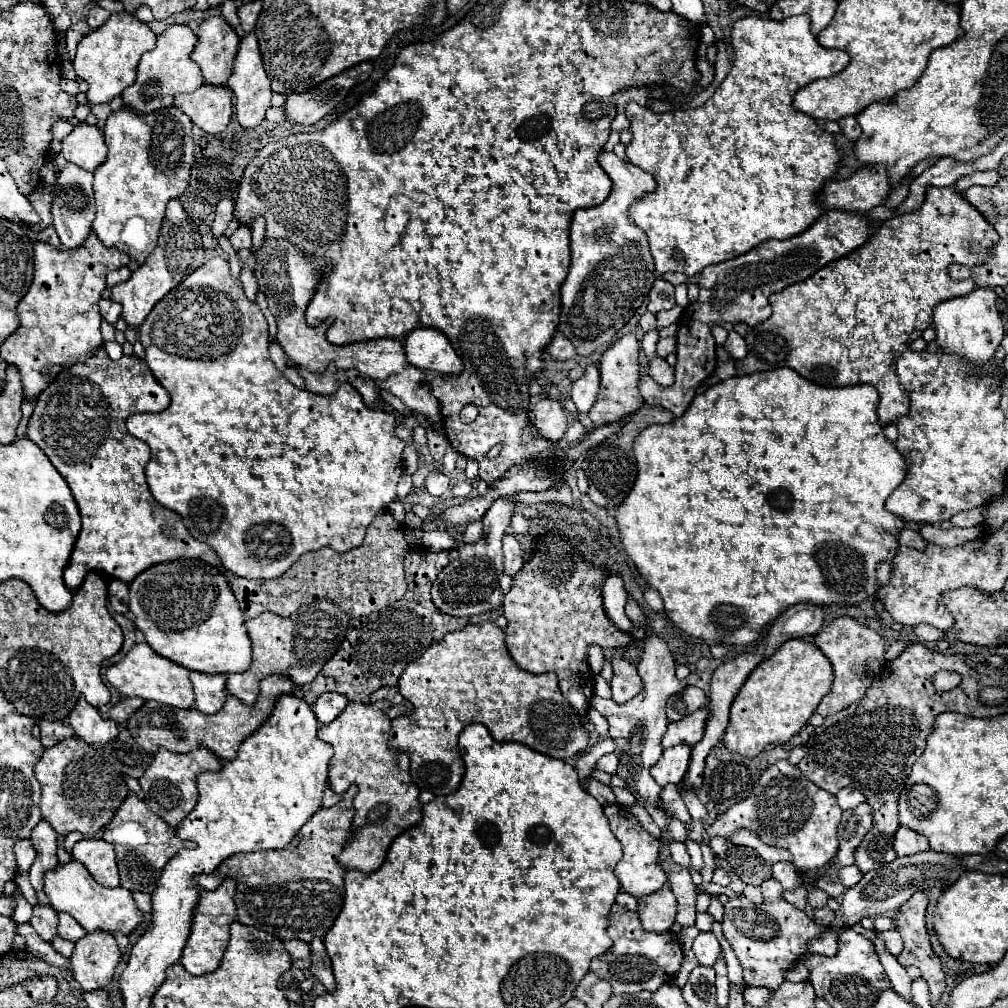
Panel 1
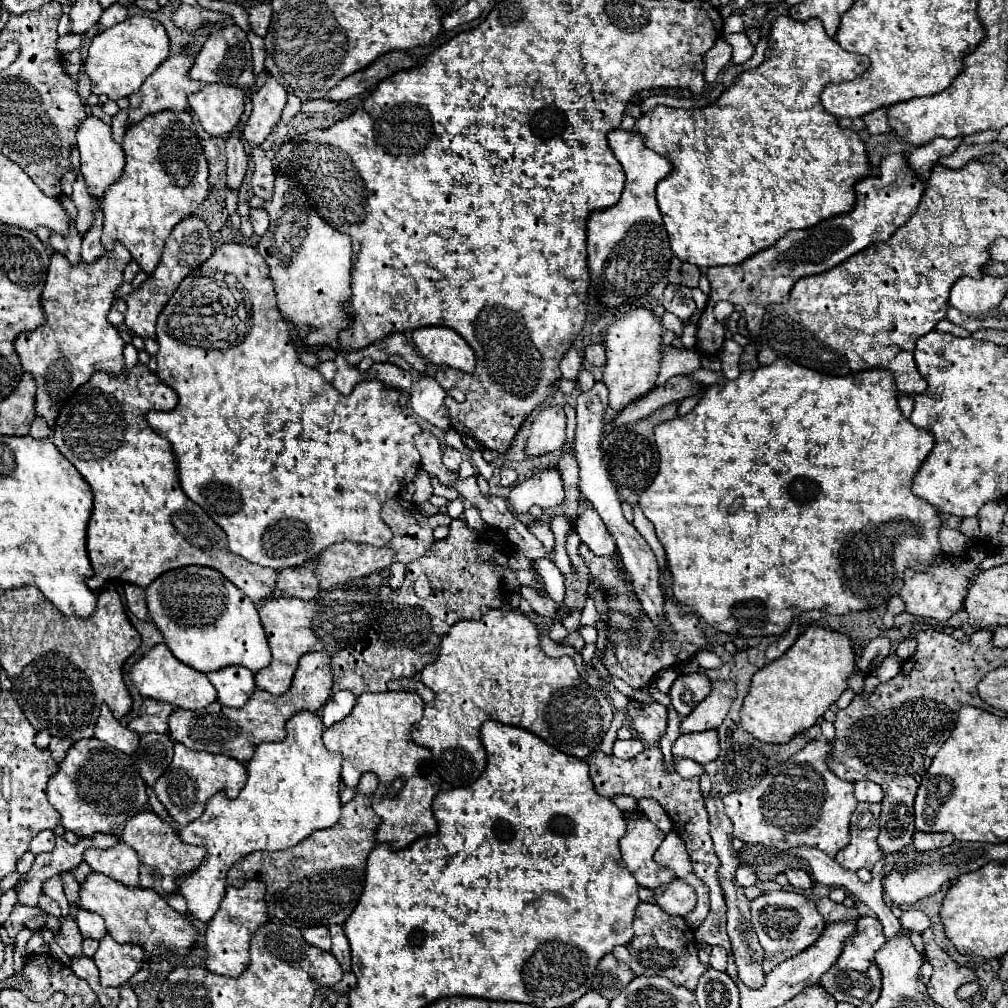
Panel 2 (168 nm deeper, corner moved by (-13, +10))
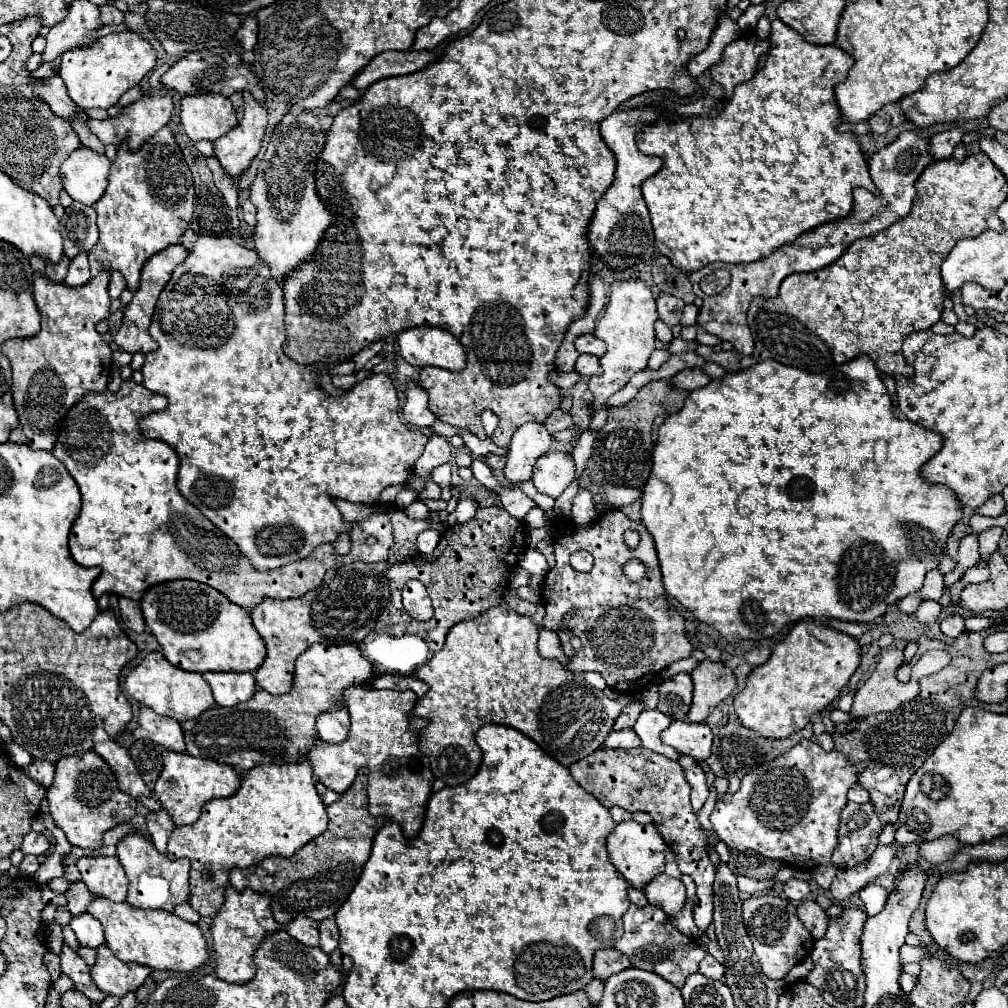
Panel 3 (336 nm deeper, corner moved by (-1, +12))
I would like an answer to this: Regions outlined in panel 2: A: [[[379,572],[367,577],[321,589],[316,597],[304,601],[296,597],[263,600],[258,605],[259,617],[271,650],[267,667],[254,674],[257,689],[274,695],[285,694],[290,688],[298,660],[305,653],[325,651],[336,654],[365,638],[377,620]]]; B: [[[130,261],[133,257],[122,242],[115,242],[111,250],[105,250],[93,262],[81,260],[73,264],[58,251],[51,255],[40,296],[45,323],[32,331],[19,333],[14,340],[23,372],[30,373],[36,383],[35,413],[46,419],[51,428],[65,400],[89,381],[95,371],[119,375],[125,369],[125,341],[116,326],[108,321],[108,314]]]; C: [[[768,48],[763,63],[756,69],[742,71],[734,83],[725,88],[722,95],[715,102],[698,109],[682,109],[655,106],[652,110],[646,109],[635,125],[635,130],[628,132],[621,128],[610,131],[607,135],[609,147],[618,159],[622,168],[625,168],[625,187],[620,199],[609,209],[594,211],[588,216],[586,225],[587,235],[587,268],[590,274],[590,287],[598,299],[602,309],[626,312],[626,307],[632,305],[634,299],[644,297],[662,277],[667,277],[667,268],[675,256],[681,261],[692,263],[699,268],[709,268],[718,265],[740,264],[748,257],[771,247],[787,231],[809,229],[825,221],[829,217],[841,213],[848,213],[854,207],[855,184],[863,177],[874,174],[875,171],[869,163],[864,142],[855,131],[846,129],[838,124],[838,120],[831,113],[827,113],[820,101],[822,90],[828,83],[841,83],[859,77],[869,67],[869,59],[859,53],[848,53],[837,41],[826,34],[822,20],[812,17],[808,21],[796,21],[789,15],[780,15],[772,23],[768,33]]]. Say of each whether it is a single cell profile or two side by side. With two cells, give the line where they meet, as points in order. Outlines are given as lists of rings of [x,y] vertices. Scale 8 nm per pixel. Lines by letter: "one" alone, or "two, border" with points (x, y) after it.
A: one
B: one
C: two, border (634, 130), (648, 148), (671, 164), (670, 172), (657, 184), (654, 195), (673, 255)

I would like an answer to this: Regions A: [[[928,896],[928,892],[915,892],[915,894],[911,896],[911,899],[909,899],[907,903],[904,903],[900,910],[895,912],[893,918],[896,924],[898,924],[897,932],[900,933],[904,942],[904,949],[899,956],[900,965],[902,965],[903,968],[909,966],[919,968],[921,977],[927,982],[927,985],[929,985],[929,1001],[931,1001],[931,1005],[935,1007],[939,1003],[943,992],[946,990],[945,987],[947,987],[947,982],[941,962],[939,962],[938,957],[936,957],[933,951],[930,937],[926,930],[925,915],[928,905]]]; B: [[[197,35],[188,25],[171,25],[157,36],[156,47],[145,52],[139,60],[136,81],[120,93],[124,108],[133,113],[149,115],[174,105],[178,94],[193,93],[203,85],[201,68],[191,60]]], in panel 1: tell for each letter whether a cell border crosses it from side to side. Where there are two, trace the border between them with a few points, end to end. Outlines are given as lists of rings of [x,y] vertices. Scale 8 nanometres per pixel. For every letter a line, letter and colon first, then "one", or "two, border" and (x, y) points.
A: one
B: one

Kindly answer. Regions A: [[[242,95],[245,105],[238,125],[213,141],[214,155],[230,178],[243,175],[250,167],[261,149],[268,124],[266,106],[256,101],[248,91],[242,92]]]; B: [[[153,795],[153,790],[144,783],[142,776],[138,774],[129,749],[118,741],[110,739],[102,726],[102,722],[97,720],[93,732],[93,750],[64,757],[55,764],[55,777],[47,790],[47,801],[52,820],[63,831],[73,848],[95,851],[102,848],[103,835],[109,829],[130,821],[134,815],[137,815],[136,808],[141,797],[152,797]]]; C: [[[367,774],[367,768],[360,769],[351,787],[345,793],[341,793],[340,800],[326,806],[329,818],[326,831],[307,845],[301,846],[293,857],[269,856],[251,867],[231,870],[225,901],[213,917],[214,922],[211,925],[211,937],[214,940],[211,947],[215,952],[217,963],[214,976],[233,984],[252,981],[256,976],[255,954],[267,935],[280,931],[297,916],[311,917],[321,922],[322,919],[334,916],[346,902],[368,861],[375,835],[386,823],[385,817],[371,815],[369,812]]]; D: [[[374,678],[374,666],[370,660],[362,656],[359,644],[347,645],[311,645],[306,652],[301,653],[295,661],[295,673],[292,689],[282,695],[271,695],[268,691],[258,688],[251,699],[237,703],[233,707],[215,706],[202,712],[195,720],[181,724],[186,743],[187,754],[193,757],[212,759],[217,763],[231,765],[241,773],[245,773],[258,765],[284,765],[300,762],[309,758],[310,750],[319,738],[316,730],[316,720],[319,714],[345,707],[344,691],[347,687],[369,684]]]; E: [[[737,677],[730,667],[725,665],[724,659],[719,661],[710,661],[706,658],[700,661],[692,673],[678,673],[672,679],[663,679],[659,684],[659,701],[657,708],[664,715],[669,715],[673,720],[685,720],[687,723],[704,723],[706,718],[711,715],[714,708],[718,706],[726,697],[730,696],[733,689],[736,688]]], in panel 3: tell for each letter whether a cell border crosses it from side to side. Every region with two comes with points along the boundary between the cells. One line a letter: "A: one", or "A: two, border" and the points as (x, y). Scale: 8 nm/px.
A: one
B: two, border (92, 750), (109, 766), (117, 786), (137, 800)
C: two, border (229, 886), (265, 893), (270, 898), (274, 919), (283, 926)
D: one
E: two, border (690, 674), (693, 689), (685, 719)

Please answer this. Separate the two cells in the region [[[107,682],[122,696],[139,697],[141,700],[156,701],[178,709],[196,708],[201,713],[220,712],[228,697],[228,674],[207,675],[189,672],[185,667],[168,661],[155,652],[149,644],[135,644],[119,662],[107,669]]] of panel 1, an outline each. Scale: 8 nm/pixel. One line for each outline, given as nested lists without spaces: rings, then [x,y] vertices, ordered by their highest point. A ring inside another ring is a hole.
[[[146,642],[135,644],[127,655],[107,669],[106,675],[107,682],[120,693],[122,698],[139,697],[145,702],[156,701],[173,708],[194,708],[195,692],[189,670],[161,657]]]
[[[190,672],[190,681],[195,692],[194,708],[206,714],[220,712],[228,697],[227,676],[228,674]]]

